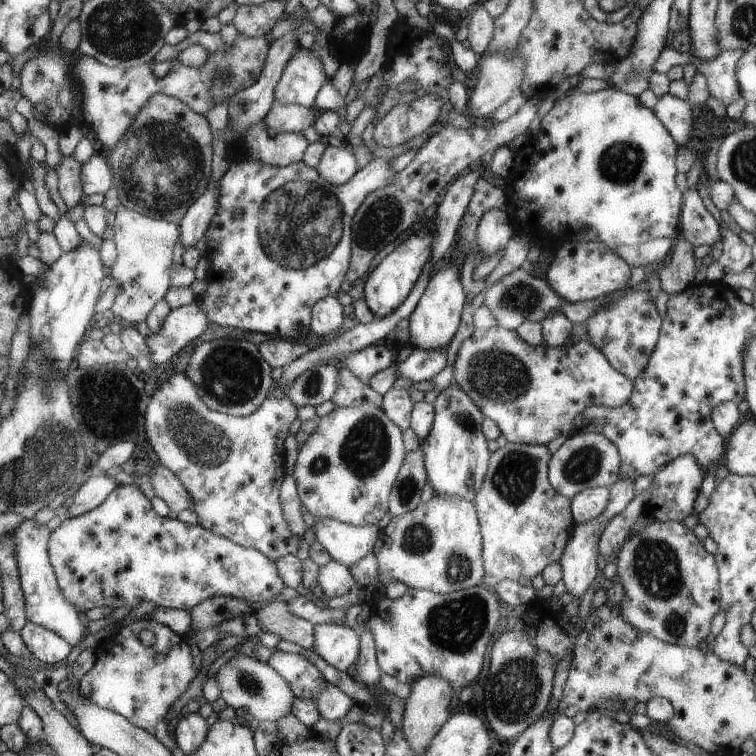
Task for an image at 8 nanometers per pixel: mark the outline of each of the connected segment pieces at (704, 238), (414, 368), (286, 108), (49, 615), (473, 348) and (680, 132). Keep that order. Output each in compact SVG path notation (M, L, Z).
M695 189L684 193L684 205L681 208L679 232L692 247L712 245L719 241L719 225L707 212Z
M412 347L412 352L397 363L395 376L405 378L411 383L430 380L446 366L447 347L439 350L423 350L423 348Z
M274 102L265 117L269 133L300 133L316 122L318 111L313 106Z
M34 519L23 520L13 530L15 558L17 558L20 586L24 597L25 617L26 621L55 632L57 636L63 637L69 645L75 646L86 636L88 626L84 626L79 621L77 608L65 598L60 585L57 584L56 570L53 569L52 562L49 561L48 540L50 535L46 526L37 524Z
M501 326L482 330L474 328L471 336L461 342L453 362L452 382L459 384L476 402L480 412L493 420L508 443L547 445L557 436L573 434L574 420L587 407L602 405L614 408L628 403L632 381L622 376L591 340L571 340L562 346L539 344L532 346L513 330Z
M668 92L657 98L653 112L657 112L657 116L661 116L659 122L677 146L687 144L692 130L693 116L697 111L696 107L687 99L678 99Z

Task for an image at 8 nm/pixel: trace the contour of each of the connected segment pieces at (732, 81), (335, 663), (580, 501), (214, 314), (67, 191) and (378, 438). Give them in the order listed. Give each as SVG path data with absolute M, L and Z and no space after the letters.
M740 49L727 50L727 52L720 52L718 56L713 56L711 62L699 62L697 66L696 71L703 75L707 82L709 95L721 100L725 107L740 98L740 86L737 85L736 80L736 64L742 55L744 52Z
M326 623L315 625L312 652L336 671L346 673L360 656L360 636L351 627Z
M595 487L581 490L571 498L572 520L575 524L583 524L595 519L607 506L609 490L607 487Z
M232 158L229 161L229 169L221 176L215 214L213 214L209 227L204 234L206 249L202 256L208 259L207 288L205 288L203 295L195 299L197 306L203 310L203 314L211 320L211 323L219 324L219 330L220 326L231 326L231 328L241 328L241 330L247 330L247 332L263 332L263 334L271 334L271 336L279 336L279 338L302 339L310 336L312 334L312 308L327 294L337 292L343 276L348 273L347 264L351 263L352 217L356 215L357 208L360 208L360 204L364 202L365 196L368 196L369 192L385 188L385 184L389 184L396 179L397 172L391 170L391 161L393 160L389 158L387 160L372 158L352 176L348 183L331 185L324 181L324 178L320 176L316 169L308 168L302 161L281 168L271 168L269 165L259 164L256 160Z
M73 156L69 158L61 157L59 166L54 169L57 174L57 191L65 206L65 212L81 203L84 196L81 189L82 164L77 162Z
M366 401L354 406L333 408L320 418L312 436L297 448L292 476L302 508L314 518L329 518L356 526L377 524L387 512L387 496L403 462L403 454L401 430L377 404Z

